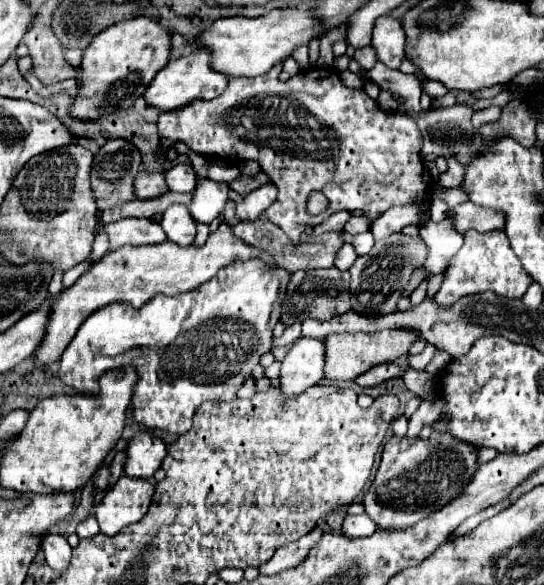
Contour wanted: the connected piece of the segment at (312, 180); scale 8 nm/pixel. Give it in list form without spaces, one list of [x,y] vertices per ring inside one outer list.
[[[274,65],[266,75],[234,77],[218,99],[198,99],[176,111],[162,111],[158,119],[162,147],[168,149],[174,141],[184,141],[194,153],[200,155],[214,155],[226,161],[258,161],[262,171],[278,187],[278,199],[272,207],[268,207],[266,217],[272,223],[278,223],[296,243],[308,227],[306,199],[314,189],[324,191],[328,201],[340,205],[342,197],[354,201],[354,187],[360,185],[360,209],[372,219],[382,215],[392,205],[428,201],[430,187],[422,181],[424,165],[418,157],[422,135],[408,115],[382,111],[364,89],[346,87],[336,69],[312,67],[308,73],[298,73],[288,81],[280,81],[280,71],[282,65]]]

